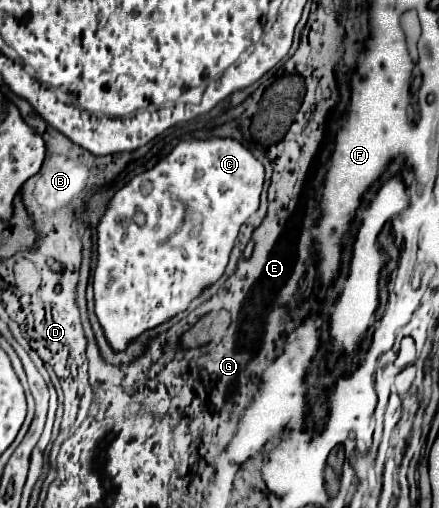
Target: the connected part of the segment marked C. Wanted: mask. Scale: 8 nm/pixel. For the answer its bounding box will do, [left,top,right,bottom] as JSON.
[93,137,263,353]

